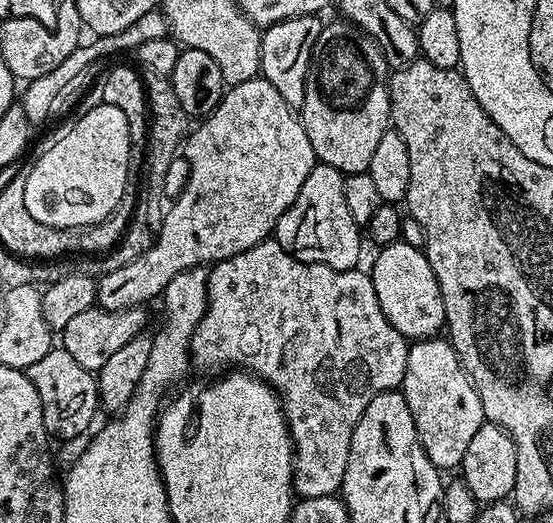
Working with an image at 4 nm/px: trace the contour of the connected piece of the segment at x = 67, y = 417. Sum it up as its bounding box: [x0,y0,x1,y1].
[27,349,99,441]

